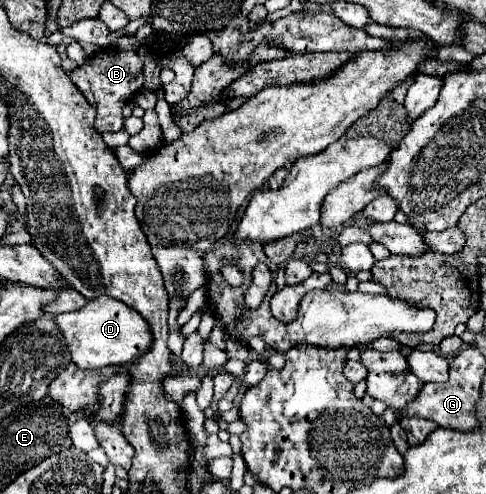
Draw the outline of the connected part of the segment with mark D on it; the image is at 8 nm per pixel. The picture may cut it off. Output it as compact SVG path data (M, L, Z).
M98 296L94 298L94 302L90 300L84 308L74 312L56 314L54 322L58 324L66 340L72 362L80 370L102 368L108 364L114 364L114 366L130 364L152 344L152 336L148 332L146 320L142 320L140 314L136 314L132 308L128 308L126 304L110 296Z

